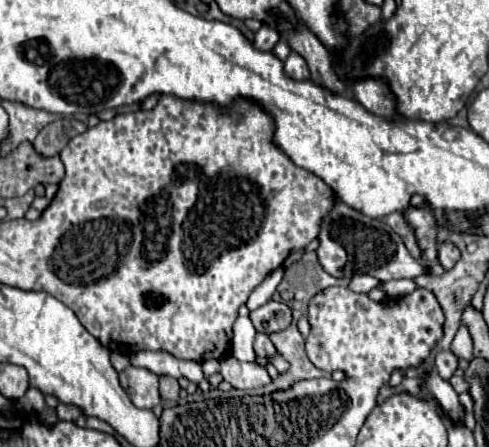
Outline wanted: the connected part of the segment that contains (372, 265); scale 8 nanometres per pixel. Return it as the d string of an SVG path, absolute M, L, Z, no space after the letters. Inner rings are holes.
M335 203L333 209L323 217L321 229L317 235L317 259L319 265L337 279L351 279L353 275L367 273L375 279L389 281L389 279L415 279L419 275L443 275L445 269L439 261L433 267L425 267L421 261L413 259L405 249L401 237L383 221L365 217L355 209L349 209L345 203Z

